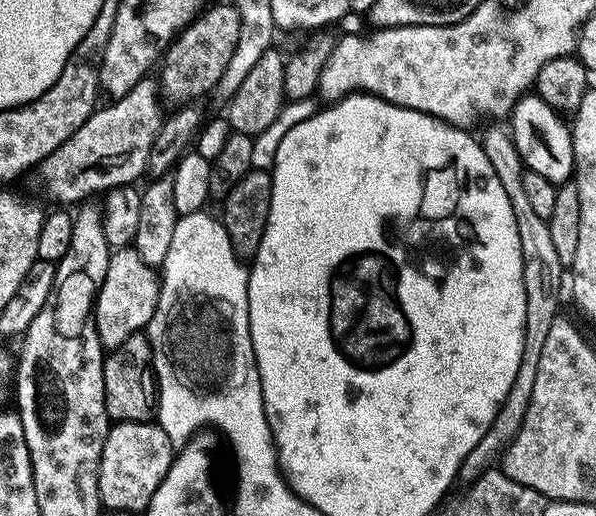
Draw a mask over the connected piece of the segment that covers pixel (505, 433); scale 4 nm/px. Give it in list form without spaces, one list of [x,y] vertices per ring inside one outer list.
[[[491,129],[481,137],[485,157],[493,165],[493,173],[497,173],[505,193],[509,193],[509,201],[513,205],[513,217],[517,217],[517,233],[521,236],[521,257],[523,258],[523,280],[525,281],[525,341],[521,349],[521,365],[517,365],[517,377],[513,377],[513,386],[505,393],[505,401],[501,401],[501,409],[497,409],[497,417],[493,417],[493,425],[485,429],[485,437],[469,449],[469,457],[465,457],[459,466],[460,480],[474,481],[480,479],[487,471],[492,470],[500,462],[507,446],[517,437],[521,429],[521,421],[525,421],[525,413],[533,397],[533,384],[537,381],[537,365],[541,361],[541,348],[545,345],[549,329],[553,321],[560,318],[559,290],[565,287],[565,265],[561,257],[557,257],[557,249],[550,239],[549,225],[546,218],[534,212],[529,205],[529,197],[525,194],[523,180],[525,168],[517,153],[515,143],[506,130]]]

